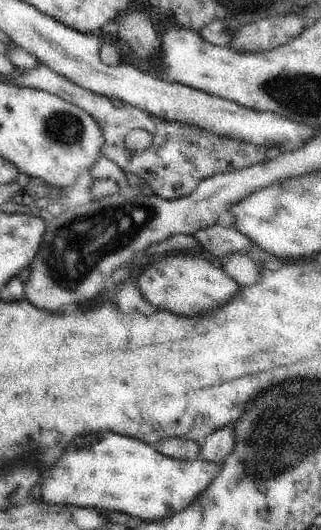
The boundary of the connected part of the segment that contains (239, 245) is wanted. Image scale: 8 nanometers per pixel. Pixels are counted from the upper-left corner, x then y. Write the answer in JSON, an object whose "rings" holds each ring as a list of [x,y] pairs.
{"rings":[[[220,224],[204,228],[193,236],[216,258],[228,257],[231,254],[242,252],[242,250],[248,250],[253,244],[246,234],[242,234],[234,226],[222,228]]]}

